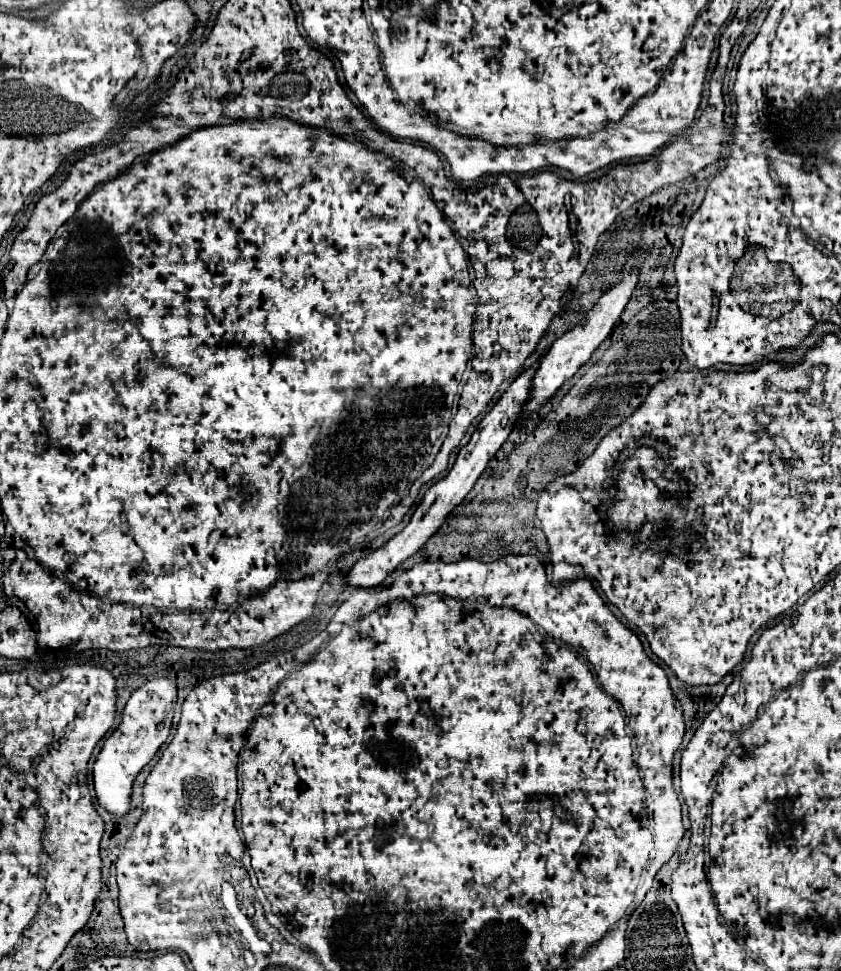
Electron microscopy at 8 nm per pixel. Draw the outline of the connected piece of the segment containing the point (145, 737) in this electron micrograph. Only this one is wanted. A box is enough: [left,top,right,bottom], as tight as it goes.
[93,679,177,817]

